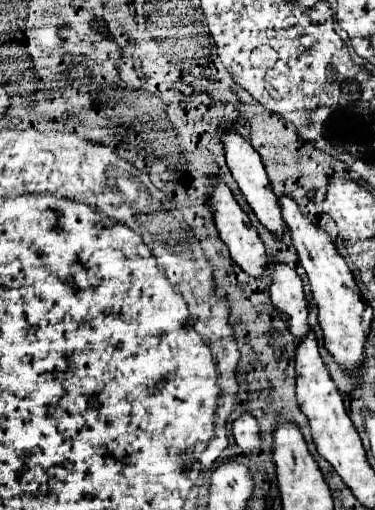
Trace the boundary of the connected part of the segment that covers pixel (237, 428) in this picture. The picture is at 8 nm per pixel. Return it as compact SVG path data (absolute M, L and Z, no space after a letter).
M250 414L240 416L240 418L232 424L232 434L234 434L236 444L238 444L244 452L256 450L256 448L260 446L260 428L258 428L258 422L256 422Z

